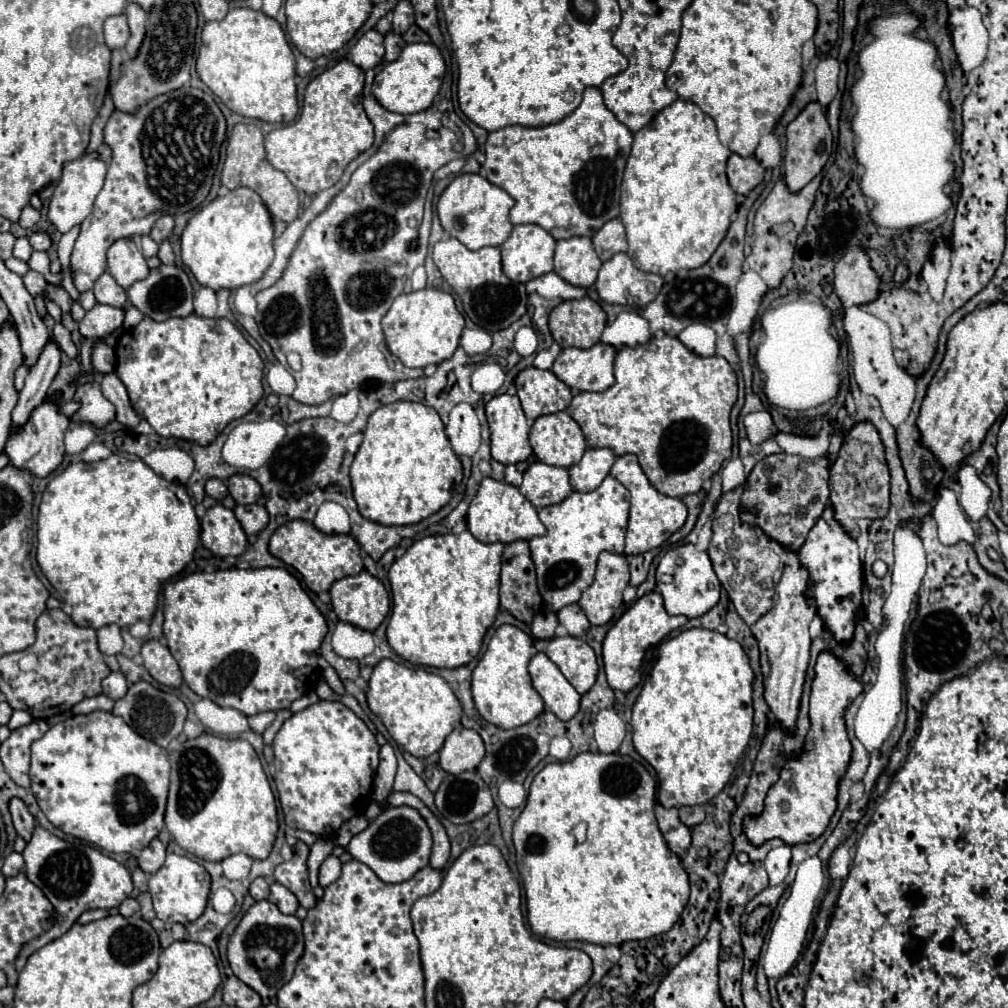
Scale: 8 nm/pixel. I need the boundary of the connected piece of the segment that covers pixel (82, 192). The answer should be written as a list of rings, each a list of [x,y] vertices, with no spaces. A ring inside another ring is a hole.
[[[97,153],[91,155],[83,155],[75,161],[65,163],[63,167],[63,177],[59,179],[53,197],[49,201],[49,221],[55,225],[55,229],[59,233],[67,233],[69,229],[73,229],[75,225],[79,225],[93,209],[93,201],[97,197],[97,193],[103,187],[105,181],[105,163],[101,163],[101,159],[97,159]]]

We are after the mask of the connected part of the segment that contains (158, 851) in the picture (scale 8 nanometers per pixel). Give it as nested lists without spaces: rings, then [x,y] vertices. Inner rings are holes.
[[[153,839],[137,857],[137,863],[139,867],[147,873],[147,875],[153,875],[155,871],[161,869],[161,865],[165,863],[165,845],[159,841],[159,839]]]

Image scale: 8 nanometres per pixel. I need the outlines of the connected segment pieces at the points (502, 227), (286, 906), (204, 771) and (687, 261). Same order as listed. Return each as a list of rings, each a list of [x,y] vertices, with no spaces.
[[[465,173],[451,181],[451,185],[441,193],[437,203],[437,213],[443,229],[459,239],[467,249],[481,249],[485,245],[499,247],[511,233],[513,223],[509,221],[509,211],[513,207],[513,199],[501,187],[489,183],[481,175]]]
[[[277,881],[271,883],[271,895],[269,895],[269,901],[275,903],[275,905],[279,907],[279,911],[285,913],[285,915],[295,915],[297,907],[299,907],[297,897],[295,897],[287,887],[283,887],[283,885],[277,883]]]
[[[209,733],[187,739],[177,751],[169,753],[171,761],[171,787],[165,811],[165,827],[173,841],[185,851],[205,861],[223,861],[229,855],[245,853],[253,859],[267,859],[273,849],[279,829],[277,805],[263,765],[245,739],[223,739]]]
[[[677,99],[673,105],[665,107],[649,125],[635,133],[633,151],[625,165],[619,203],[621,221],[627,229],[629,255],[641,271],[657,273],[669,282],[679,269],[697,269],[711,259],[729,229],[731,213],[737,210],[735,191],[725,175],[729,155],[731,151],[717,137],[713,119],[695,103],[683,99]]]

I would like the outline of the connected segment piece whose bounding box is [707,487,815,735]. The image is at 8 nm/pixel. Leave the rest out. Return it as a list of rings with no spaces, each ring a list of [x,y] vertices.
[[[743,487],[721,495],[715,521],[709,557],[713,569],[729,593],[739,617],[749,625],[761,651],[761,671],[765,701],[779,723],[779,729],[789,735],[797,729],[799,701],[809,665],[809,623],[815,617],[815,603],[807,597],[809,573],[801,567],[799,555],[771,541],[759,527],[743,525],[739,521],[739,495]]]

